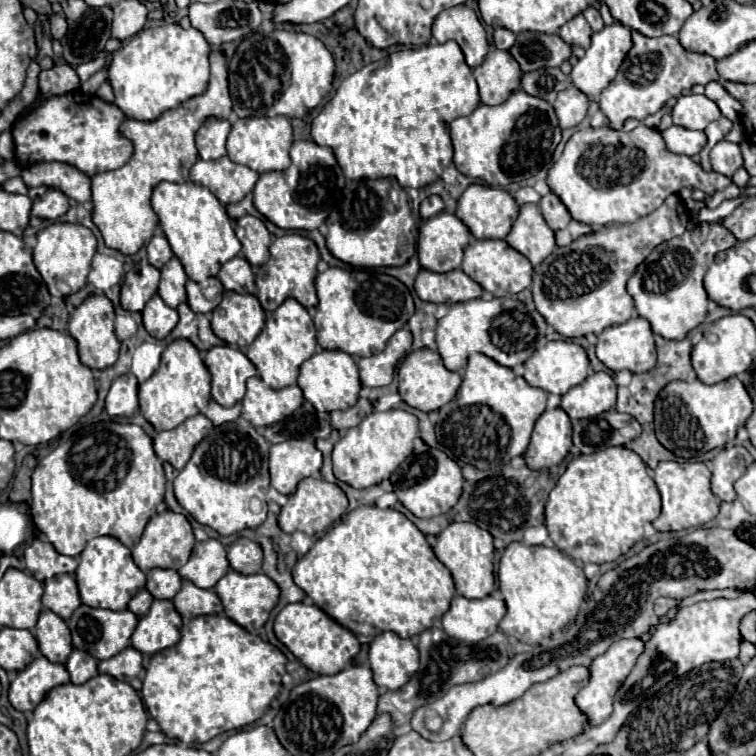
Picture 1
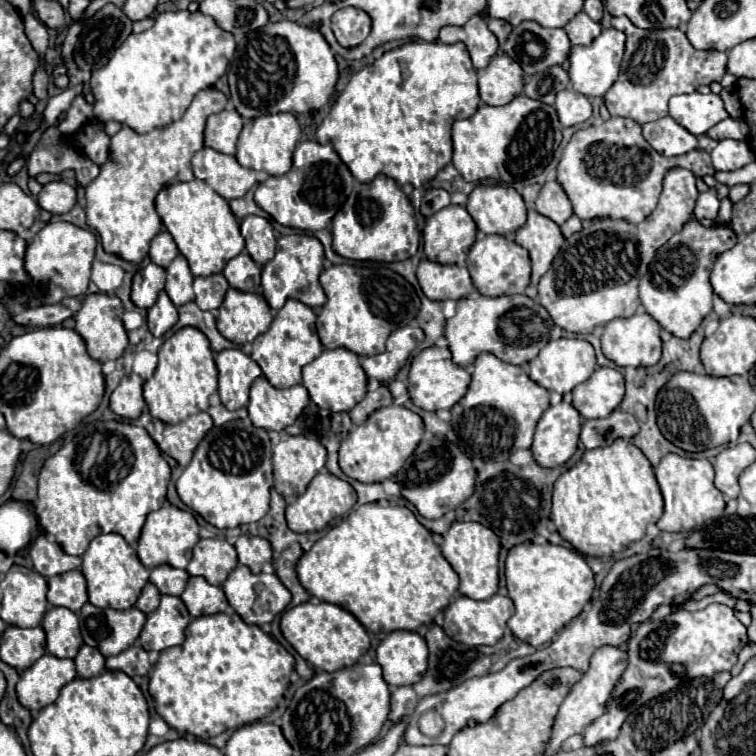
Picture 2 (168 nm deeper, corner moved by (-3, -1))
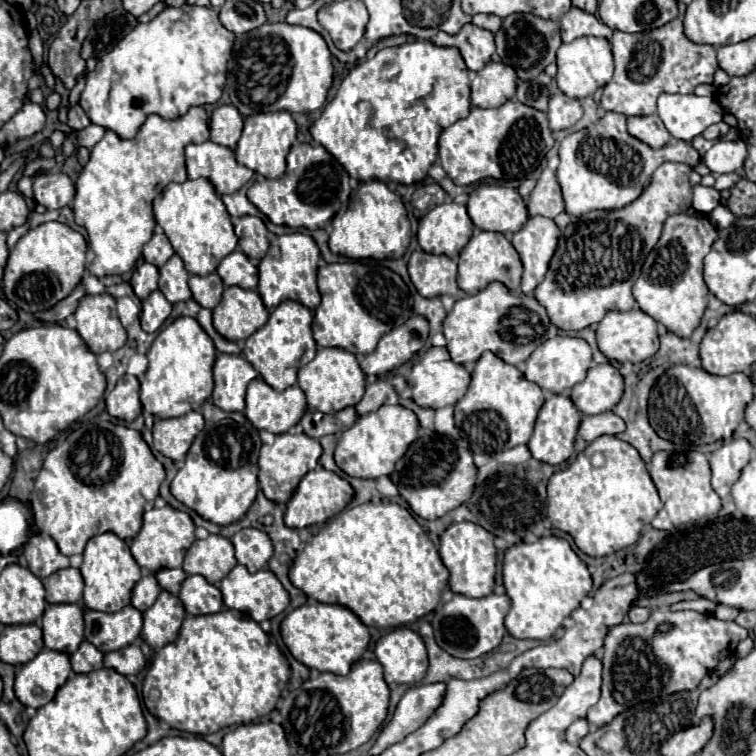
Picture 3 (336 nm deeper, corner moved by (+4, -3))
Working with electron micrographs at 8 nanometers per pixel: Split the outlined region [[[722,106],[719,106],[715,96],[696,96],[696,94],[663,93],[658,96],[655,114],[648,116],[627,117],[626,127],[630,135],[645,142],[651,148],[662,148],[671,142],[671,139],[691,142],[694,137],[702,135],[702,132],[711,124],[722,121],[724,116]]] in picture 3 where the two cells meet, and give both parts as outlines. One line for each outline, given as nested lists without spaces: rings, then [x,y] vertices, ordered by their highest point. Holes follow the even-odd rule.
[[[663,93],[658,96],[655,113],[673,139],[691,142],[708,126],[722,121],[725,112],[713,95]]]
[[[656,113],[648,116],[629,116],[626,127],[630,135],[651,148],[662,148],[673,139]]]

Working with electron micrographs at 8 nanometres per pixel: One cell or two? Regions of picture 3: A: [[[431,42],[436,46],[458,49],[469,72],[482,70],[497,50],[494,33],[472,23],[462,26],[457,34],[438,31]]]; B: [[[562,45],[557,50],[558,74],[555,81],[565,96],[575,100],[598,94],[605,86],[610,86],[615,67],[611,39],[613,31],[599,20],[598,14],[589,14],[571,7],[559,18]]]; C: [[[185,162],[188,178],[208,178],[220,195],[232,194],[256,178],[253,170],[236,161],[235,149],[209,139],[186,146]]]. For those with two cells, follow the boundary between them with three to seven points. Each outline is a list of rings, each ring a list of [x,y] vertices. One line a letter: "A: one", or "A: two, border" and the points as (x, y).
A: one
B: two, border (610, 41), (605, 37), (581, 36), (562, 43)
C: one

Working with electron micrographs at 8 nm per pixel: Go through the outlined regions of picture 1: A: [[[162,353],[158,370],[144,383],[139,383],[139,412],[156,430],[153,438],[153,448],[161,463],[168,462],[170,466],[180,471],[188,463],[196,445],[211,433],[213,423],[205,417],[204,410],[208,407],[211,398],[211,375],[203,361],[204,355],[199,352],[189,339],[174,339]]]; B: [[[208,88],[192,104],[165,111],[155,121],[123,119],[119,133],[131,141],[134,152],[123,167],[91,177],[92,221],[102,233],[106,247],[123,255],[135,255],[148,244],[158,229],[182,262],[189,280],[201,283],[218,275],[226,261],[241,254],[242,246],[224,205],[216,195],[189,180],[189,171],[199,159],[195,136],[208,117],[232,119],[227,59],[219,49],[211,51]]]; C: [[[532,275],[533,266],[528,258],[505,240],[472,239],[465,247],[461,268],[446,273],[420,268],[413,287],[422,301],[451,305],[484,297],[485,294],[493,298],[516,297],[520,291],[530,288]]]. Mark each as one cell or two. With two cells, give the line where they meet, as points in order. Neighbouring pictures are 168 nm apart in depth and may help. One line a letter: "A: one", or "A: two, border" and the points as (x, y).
A: two, border (203, 414), (198, 412), (189, 416), (180, 424), (158, 432)
B: two, border (188, 180), (181, 183), (162, 180), (152, 190), (150, 204), (158, 219), (158, 228)
C: two, border (461, 268), (482, 289), (484, 294)

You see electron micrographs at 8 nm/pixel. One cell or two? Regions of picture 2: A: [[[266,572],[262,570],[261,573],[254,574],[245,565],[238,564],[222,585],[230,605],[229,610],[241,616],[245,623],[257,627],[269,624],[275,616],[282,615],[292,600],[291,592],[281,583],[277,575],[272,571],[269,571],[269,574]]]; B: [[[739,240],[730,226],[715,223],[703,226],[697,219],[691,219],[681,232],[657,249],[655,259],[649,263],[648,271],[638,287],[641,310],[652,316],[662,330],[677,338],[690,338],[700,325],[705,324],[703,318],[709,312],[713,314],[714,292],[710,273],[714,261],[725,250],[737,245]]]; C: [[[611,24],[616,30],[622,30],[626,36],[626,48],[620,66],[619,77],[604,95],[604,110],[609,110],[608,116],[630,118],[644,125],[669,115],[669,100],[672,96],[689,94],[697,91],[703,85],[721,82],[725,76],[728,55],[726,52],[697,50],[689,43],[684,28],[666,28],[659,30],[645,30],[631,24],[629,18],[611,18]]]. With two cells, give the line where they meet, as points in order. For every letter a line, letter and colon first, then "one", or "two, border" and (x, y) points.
A: one
B: one
C: one

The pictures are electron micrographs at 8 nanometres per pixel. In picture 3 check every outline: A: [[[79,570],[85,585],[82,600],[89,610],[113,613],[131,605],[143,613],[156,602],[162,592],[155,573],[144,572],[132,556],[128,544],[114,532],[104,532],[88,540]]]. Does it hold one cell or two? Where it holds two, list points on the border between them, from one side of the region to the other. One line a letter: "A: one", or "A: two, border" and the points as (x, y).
A: two, border (144, 572), (131, 590), (131, 604)

